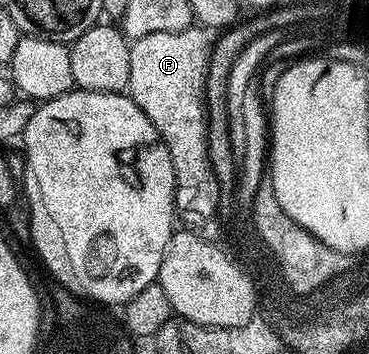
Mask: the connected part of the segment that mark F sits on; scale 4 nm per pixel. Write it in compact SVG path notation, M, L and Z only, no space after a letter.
M192 25L186 31L177 33L149 33L149 37L141 37L131 43L131 56L129 57L129 85L127 91L129 98L138 105L149 117L149 121L157 129L163 143L169 149L169 157L173 161L175 171L175 184L182 196L195 199L195 209L187 211L181 205L175 205L175 213L182 230L195 234L197 231L207 229L205 215L221 215L219 211L219 182L213 169L207 162L207 112L205 110L205 92L207 86L207 61L209 58L209 39L206 34L195 37L200 31L198 26Z

